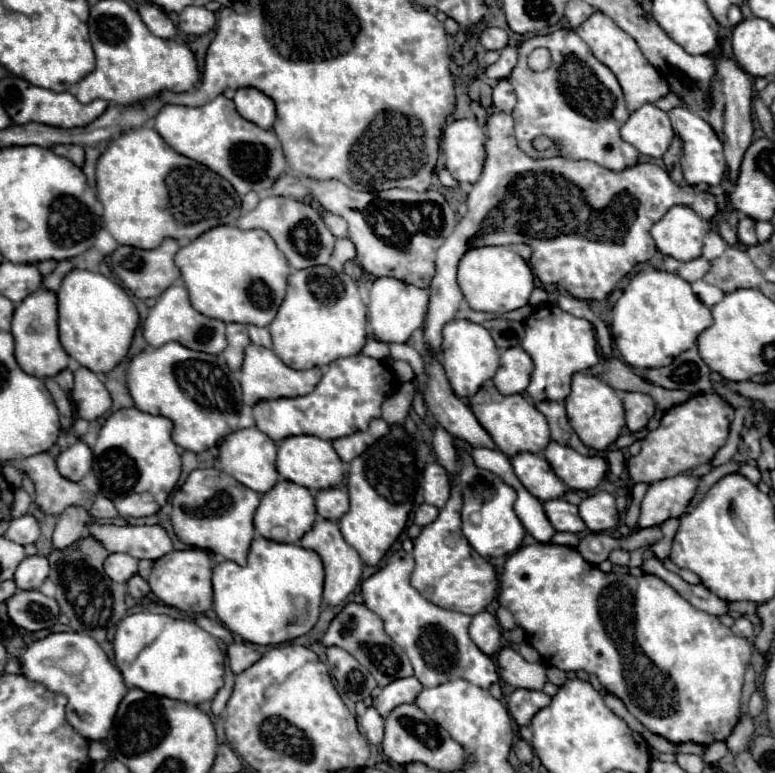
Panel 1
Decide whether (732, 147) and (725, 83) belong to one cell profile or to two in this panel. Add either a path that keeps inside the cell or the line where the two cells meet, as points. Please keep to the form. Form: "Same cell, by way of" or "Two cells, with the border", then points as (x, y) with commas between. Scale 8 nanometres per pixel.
Same cell, by way of (731, 127)

